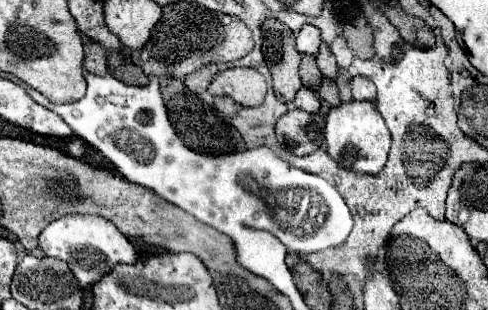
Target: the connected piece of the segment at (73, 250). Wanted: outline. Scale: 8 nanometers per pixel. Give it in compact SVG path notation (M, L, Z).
M70 214L54 220L40 234L38 246L44 252L44 256L52 256L68 262L70 270L74 272L82 288L90 288L118 262L124 262L124 264L136 262L136 250L132 242L122 232L118 232L118 228L110 224L110 220L100 216L90 216L90 214Z

